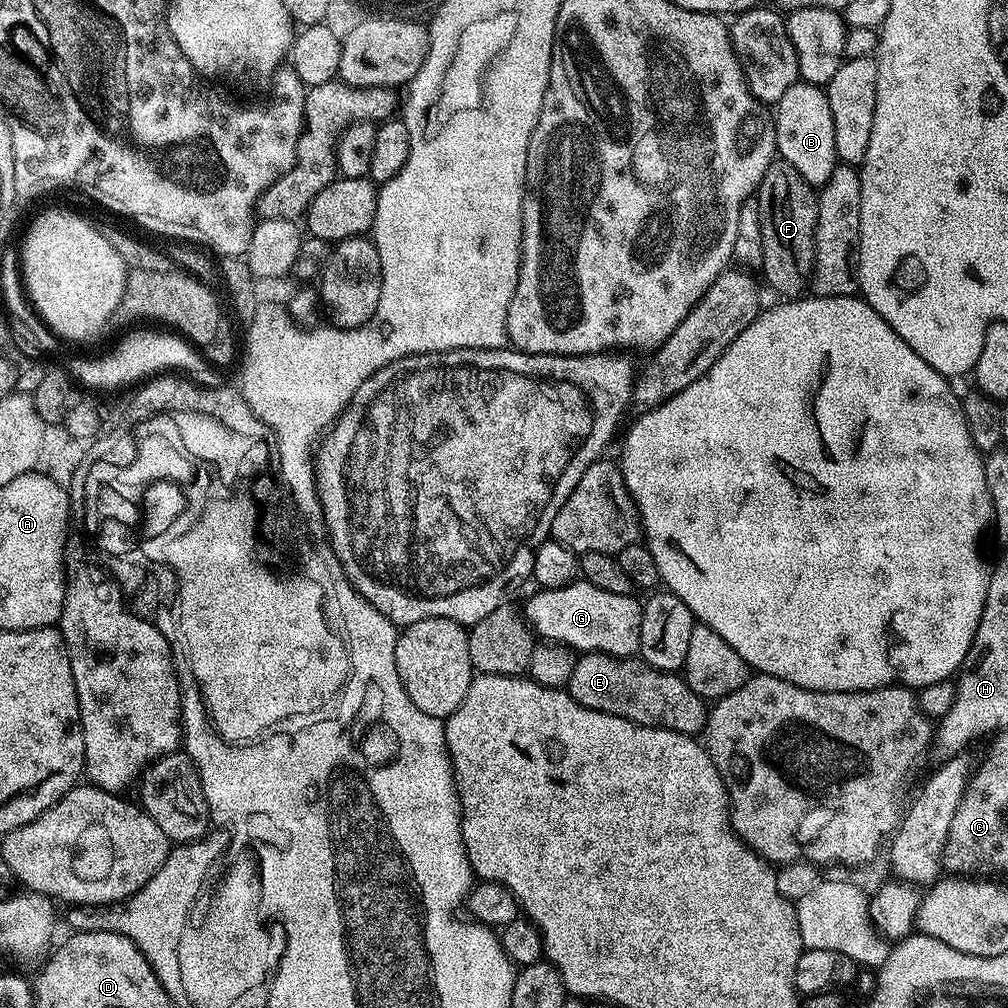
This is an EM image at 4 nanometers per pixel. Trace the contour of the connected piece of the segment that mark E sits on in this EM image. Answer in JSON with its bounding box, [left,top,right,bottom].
[566,652,706,734]

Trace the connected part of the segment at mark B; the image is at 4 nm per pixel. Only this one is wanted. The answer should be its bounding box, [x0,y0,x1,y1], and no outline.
[774,82,838,186]

